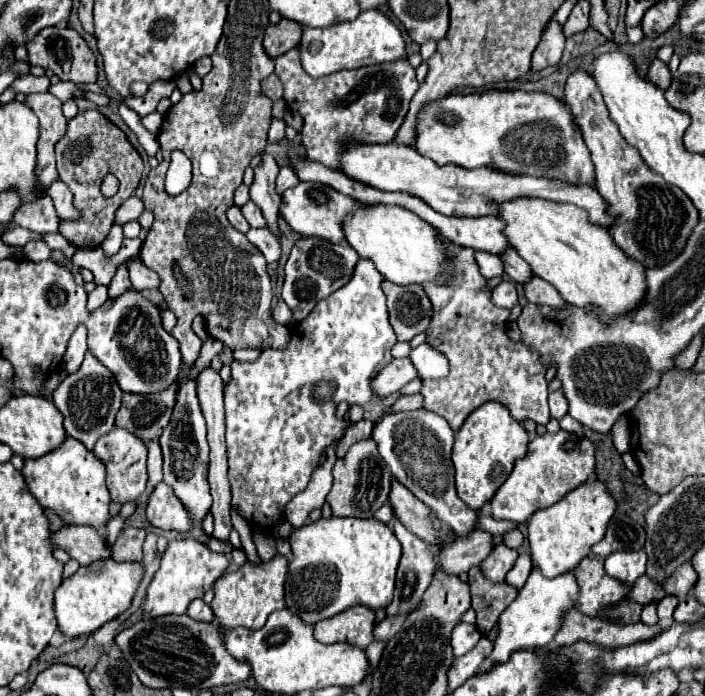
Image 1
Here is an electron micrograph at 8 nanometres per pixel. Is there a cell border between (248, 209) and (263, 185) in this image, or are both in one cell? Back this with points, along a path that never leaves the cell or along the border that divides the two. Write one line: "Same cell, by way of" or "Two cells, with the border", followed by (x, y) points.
Two cells, with the border (250, 200), (253, 200), (261, 208), (261, 211), (263, 212), (263, 215), (265, 216), (265, 219), (268, 223), (267, 227)

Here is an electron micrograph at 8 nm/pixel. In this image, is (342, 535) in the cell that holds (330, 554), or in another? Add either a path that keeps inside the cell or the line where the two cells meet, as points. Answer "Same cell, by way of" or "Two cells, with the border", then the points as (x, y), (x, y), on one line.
Same cell, by way of (339, 545)

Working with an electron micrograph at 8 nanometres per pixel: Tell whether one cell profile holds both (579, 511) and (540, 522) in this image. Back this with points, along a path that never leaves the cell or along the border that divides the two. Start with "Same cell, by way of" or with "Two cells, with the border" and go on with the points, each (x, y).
Same cell, by way of (575, 517)

